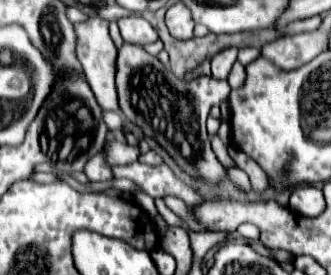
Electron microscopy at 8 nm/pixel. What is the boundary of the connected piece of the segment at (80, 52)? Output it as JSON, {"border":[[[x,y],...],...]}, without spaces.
{"border":[[[90,16],[84,22],[74,24],[76,30],[76,56],[84,68],[88,84],[104,110],[118,110],[114,74],[116,74],[116,46],[108,34],[108,20],[100,16]]]}

